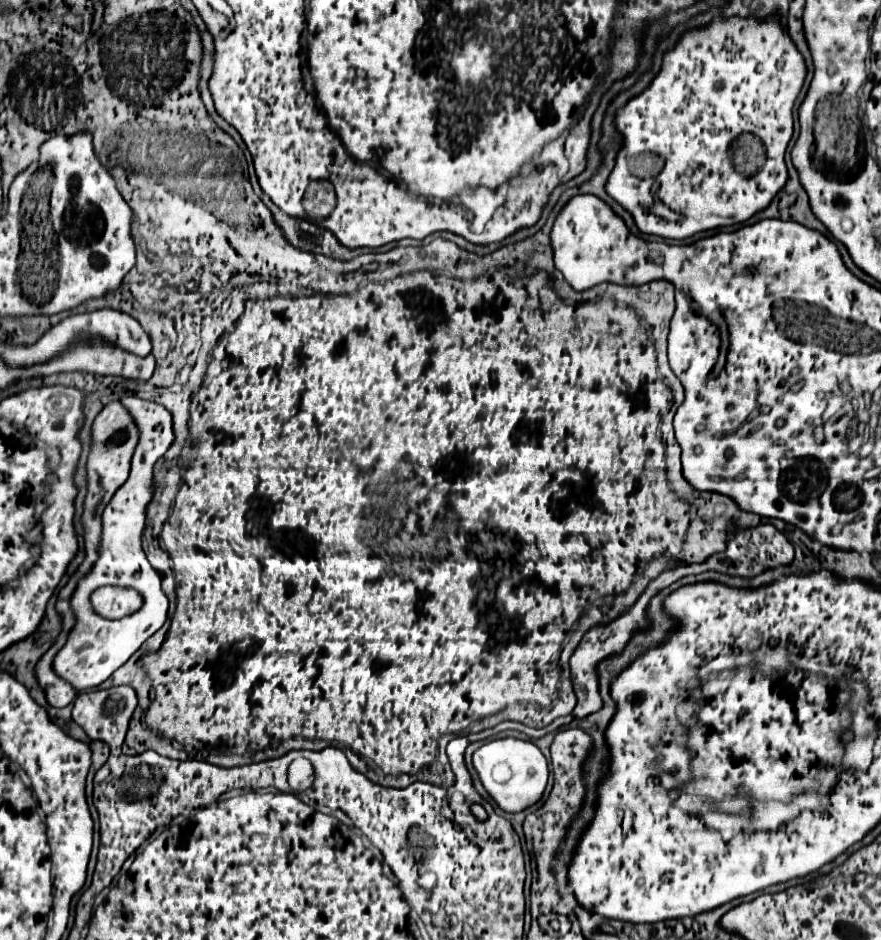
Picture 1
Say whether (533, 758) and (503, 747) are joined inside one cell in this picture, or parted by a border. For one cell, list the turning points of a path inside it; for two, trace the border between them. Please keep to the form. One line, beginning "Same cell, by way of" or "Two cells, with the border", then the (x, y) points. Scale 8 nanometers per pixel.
Same cell, by way of (518, 751)

